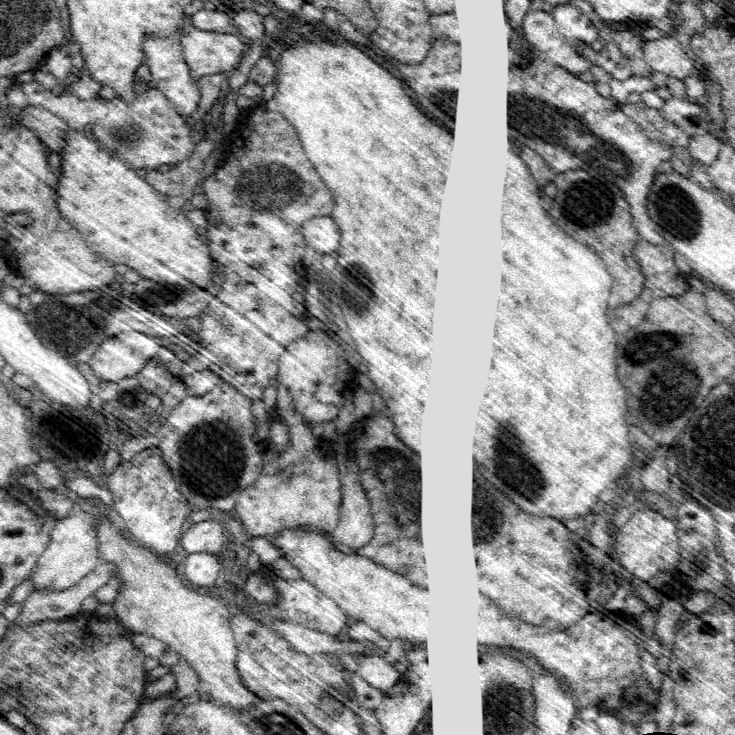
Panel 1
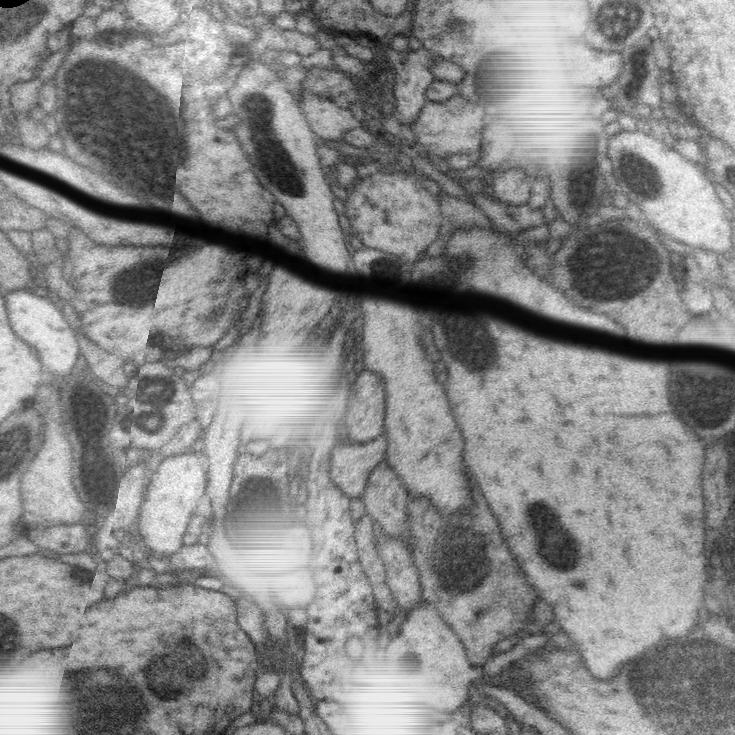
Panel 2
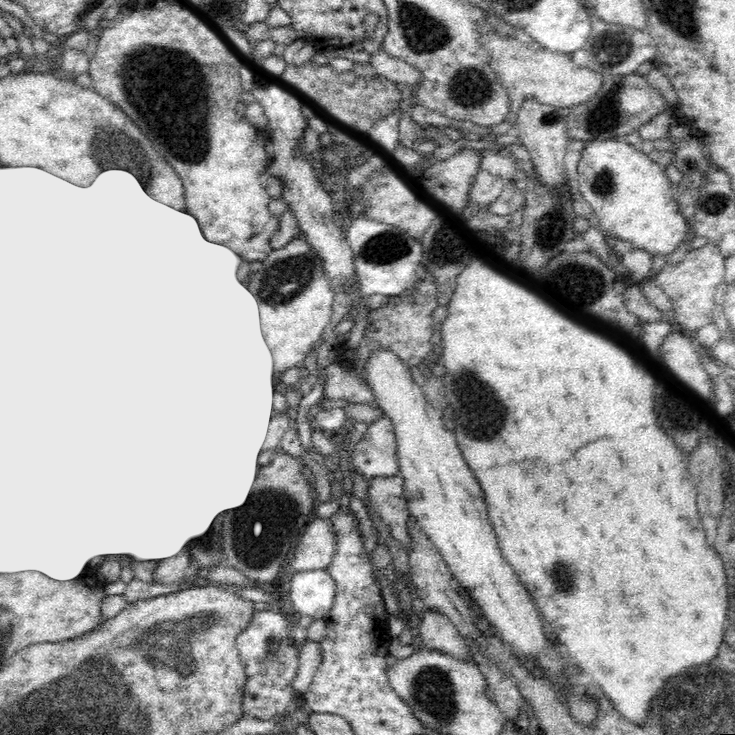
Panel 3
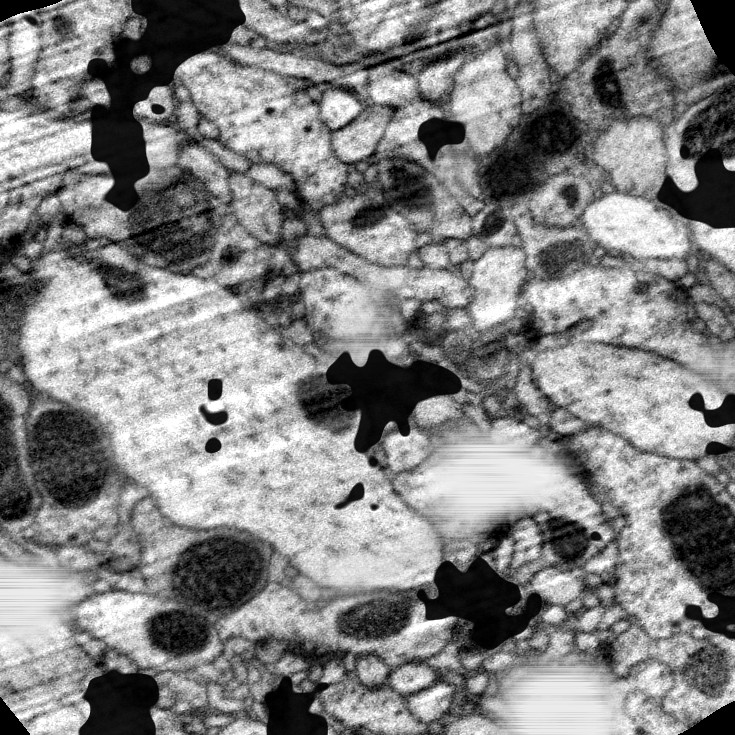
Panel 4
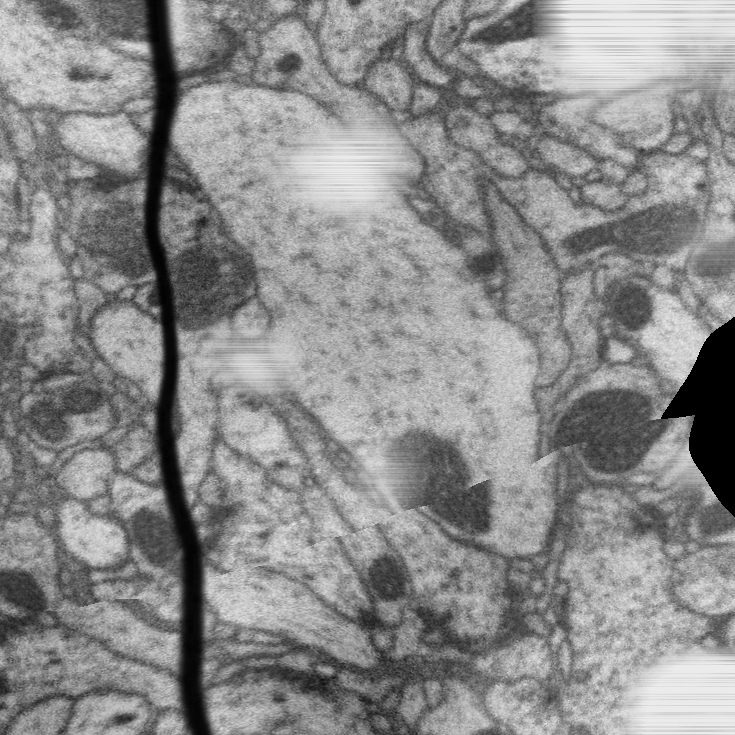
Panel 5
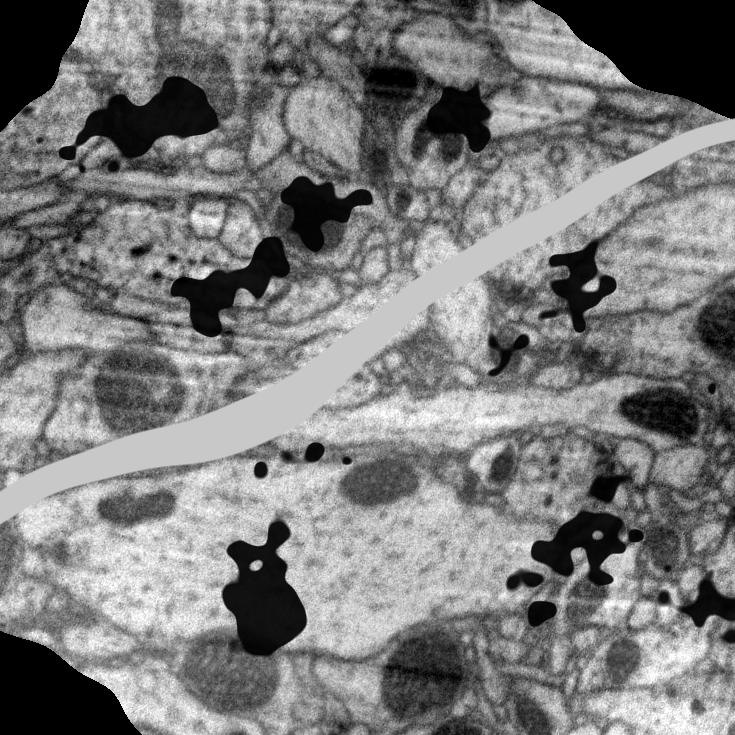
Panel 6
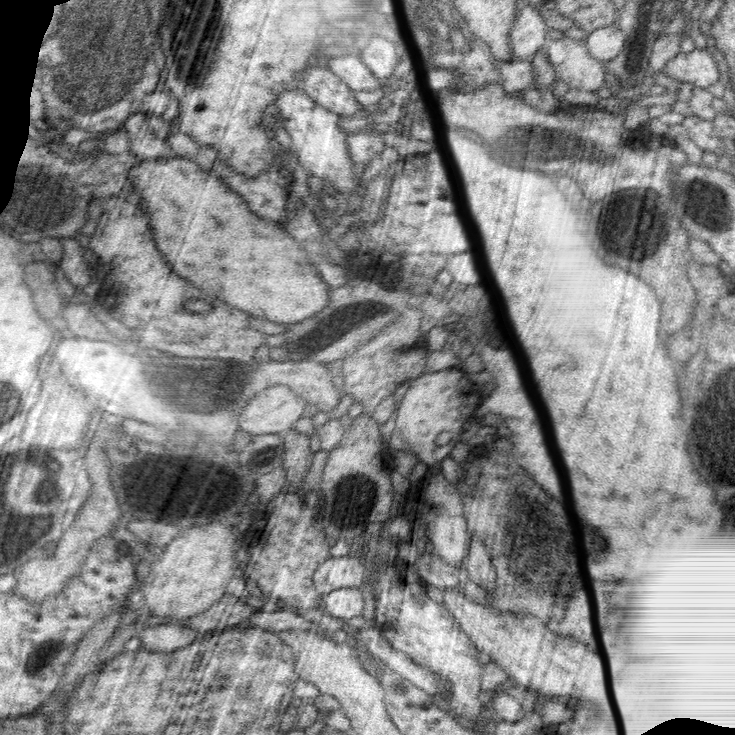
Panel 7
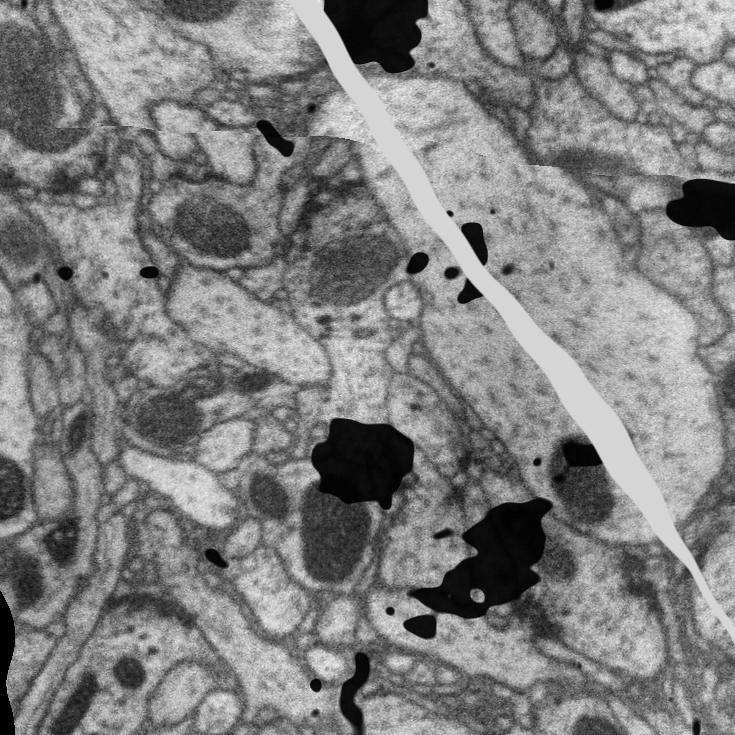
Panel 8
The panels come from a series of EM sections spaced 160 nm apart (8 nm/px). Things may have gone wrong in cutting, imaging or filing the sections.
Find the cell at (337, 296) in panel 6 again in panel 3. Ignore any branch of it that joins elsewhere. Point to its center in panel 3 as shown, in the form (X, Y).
(388, 497)

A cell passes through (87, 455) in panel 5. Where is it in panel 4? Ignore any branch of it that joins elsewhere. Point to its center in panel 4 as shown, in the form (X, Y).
(496, 280)

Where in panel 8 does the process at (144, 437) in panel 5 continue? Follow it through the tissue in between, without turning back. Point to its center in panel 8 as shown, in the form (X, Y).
(270, 438)

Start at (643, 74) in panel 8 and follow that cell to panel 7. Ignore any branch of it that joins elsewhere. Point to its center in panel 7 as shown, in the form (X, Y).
(606, 43)

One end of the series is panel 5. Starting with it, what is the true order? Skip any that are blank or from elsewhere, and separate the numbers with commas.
5, 8, 1, 7, 4, 6, 2, 3

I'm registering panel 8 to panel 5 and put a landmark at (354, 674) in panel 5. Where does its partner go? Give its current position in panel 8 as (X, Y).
(466, 673)

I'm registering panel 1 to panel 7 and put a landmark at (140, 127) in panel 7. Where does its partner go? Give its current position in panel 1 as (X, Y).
(38, 69)

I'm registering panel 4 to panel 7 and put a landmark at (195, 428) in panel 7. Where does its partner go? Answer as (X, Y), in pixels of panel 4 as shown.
(552, 214)

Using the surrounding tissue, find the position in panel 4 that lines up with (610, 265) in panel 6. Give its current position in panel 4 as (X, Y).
(618, 381)

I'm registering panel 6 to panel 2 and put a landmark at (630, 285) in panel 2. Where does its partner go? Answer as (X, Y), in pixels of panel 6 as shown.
(394, 676)

